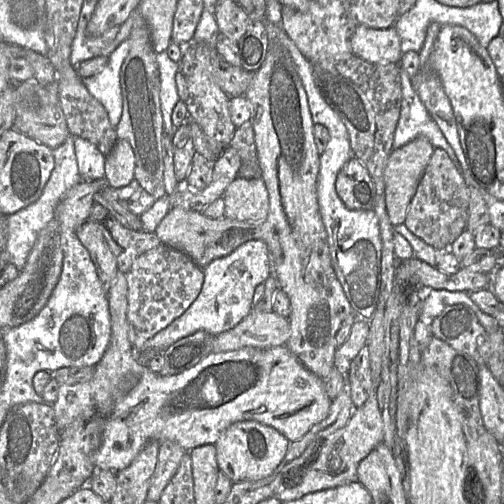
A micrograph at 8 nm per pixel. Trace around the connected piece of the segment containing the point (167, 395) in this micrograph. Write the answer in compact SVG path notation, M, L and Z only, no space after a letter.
M118 271L107 292L107 298L111 337L102 359L94 366L95 371L89 381L74 385L59 385L57 399L52 404L57 429L62 432L84 412L96 412L94 393L97 390L113 390L127 374L133 374L138 378L137 385L116 402L106 418L101 444L94 454L96 467L113 472L123 470L151 440L158 442L170 440L180 445L186 452L201 445L215 444L221 434L238 421L254 420L271 426L293 442L302 438L312 426L327 416L332 400L325 392L324 380L309 371L286 345L269 349L244 347L227 352L212 352L194 367L171 376L151 372L145 363L140 362L140 353L128 338L127 281L124 273Z

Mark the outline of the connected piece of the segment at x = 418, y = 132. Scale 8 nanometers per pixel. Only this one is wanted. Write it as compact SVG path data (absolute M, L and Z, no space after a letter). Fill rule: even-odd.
M401 69L402 102L400 117L394 133L393 150L398 149L418 137L425 137L435 148L447 152L457 169L462 173L452 147L447 142L438 125L429 115L406 71Z

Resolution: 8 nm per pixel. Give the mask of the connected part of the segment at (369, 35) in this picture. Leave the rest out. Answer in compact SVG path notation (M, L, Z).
M365 25L356 28L350 38L352 53L375 64L399 63L401 41L395 27L373 29Z

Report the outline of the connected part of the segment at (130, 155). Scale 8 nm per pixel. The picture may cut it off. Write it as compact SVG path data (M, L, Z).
M118 139L112 151L106 156L105 178L108 185L121 188L130 184L134 179L135 155L130 143Z

